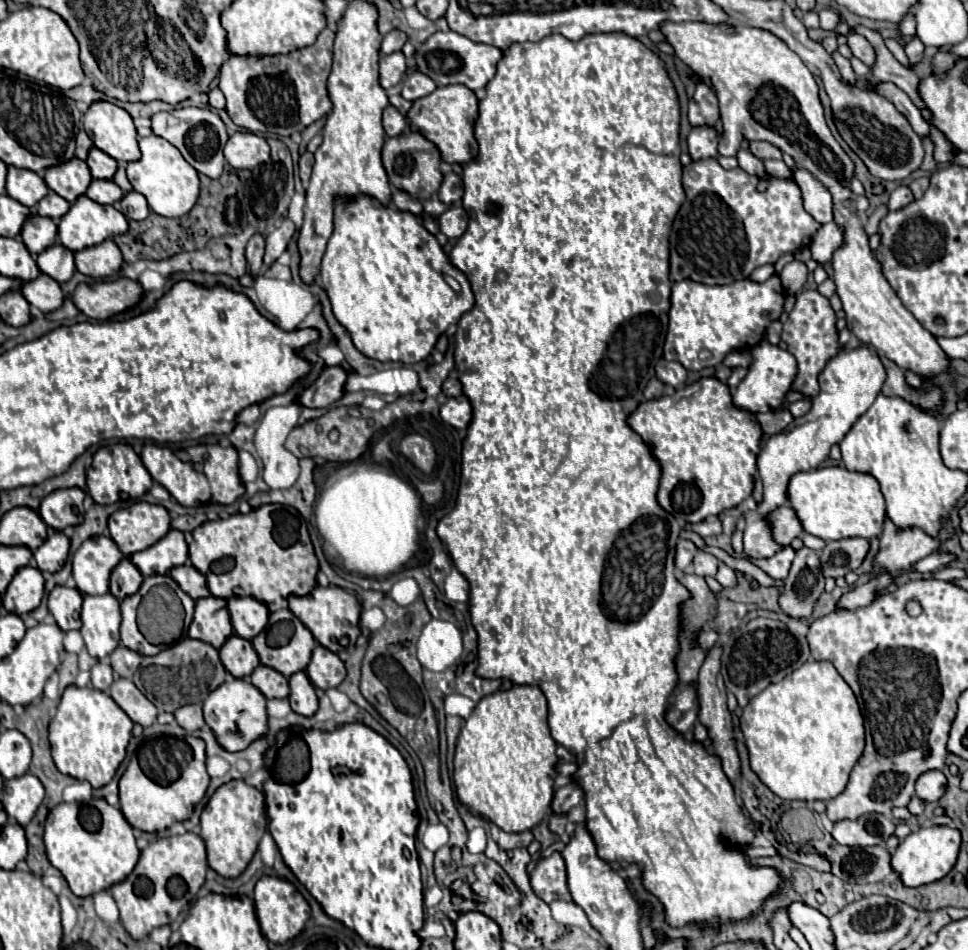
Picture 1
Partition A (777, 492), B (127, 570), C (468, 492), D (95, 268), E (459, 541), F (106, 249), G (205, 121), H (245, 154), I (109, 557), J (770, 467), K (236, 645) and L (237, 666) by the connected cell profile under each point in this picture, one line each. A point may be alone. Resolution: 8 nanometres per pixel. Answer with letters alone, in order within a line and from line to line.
A J
B
C E
D F
G
H
I
K L

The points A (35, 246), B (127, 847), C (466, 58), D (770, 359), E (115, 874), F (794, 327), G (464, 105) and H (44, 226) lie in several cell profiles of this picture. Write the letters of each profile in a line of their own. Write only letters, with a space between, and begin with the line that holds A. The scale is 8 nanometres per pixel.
A H
B E
C
D
F
G

